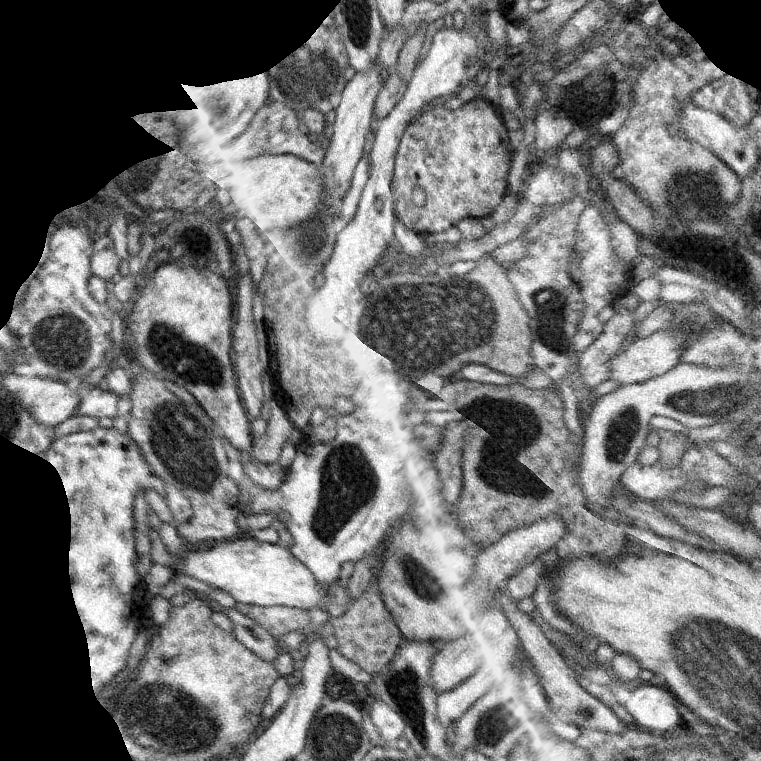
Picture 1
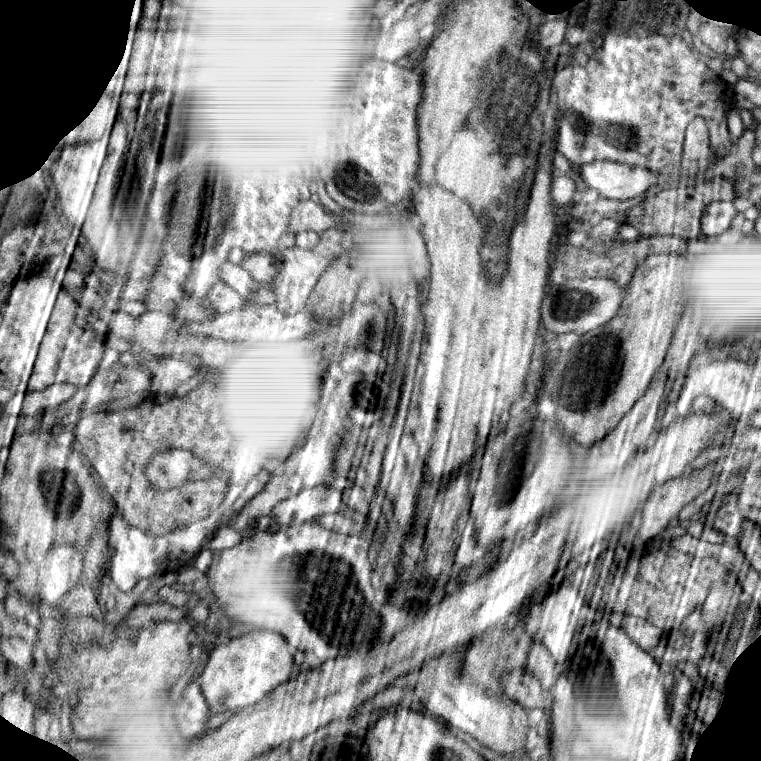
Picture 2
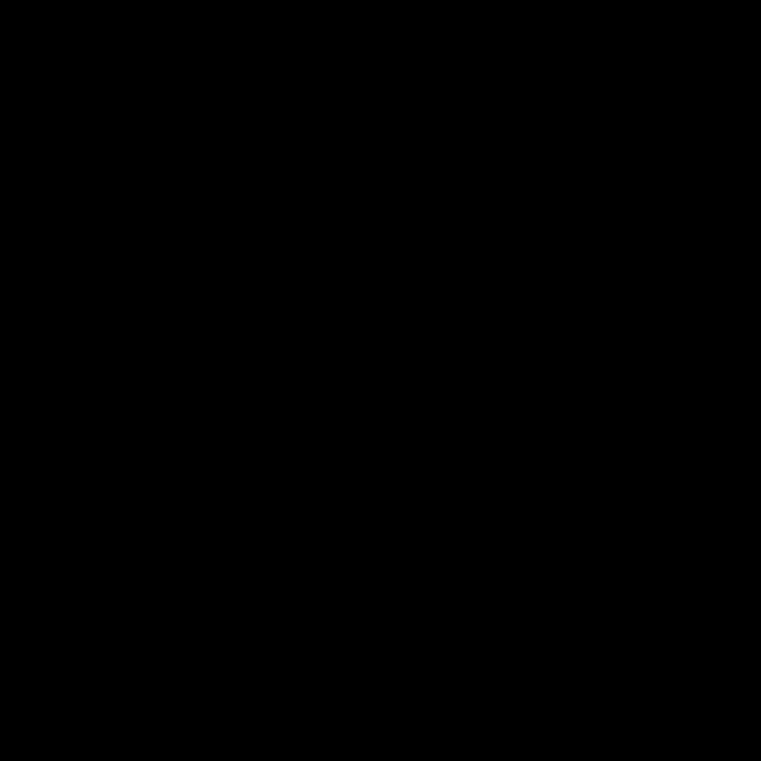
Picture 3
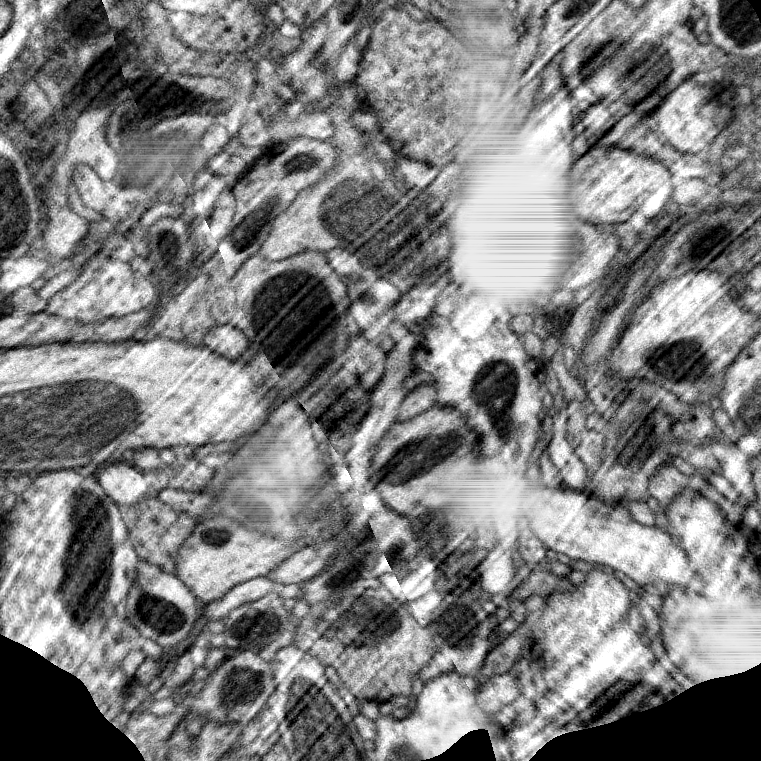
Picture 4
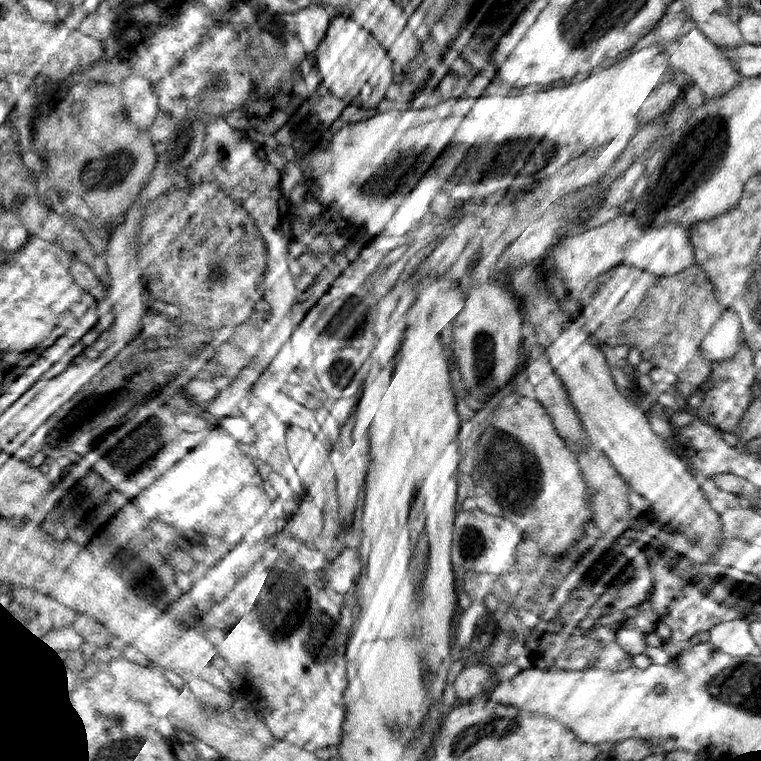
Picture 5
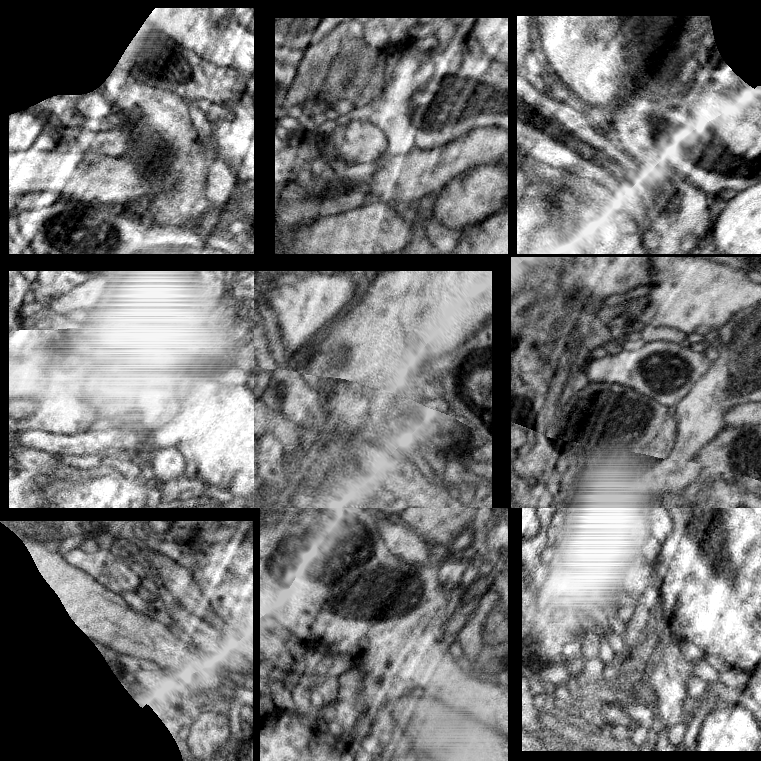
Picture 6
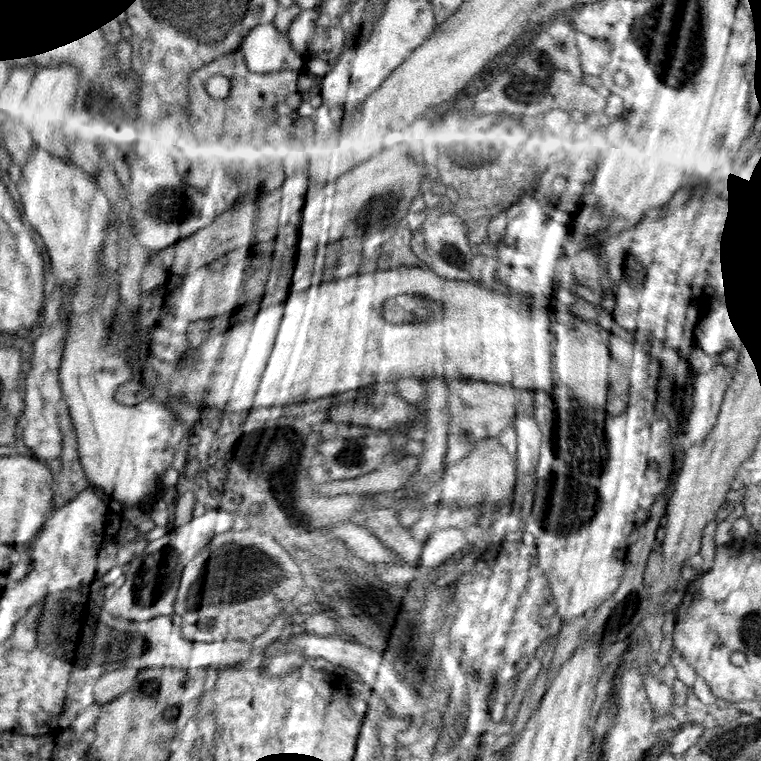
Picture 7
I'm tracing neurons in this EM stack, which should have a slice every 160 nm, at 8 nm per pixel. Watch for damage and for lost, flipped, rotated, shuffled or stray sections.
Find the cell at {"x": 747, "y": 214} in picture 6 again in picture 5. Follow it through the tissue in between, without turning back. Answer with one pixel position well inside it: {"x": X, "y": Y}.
{"x": 352, "y": 63}

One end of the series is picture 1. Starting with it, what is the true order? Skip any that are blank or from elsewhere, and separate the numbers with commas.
1, 4, 2, 5, 7, 6

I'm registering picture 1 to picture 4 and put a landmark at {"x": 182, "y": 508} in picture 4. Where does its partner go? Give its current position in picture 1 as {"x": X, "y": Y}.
{"x": 578, "y": 717}

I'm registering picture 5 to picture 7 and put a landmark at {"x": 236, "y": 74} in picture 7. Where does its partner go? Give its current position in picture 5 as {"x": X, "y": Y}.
{"x": 697, "y": 313}

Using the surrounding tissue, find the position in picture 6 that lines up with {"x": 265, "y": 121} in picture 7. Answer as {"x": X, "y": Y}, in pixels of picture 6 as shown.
{"x": 328, "y": 112}

